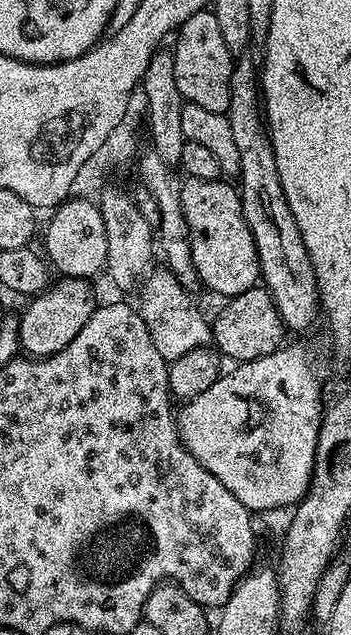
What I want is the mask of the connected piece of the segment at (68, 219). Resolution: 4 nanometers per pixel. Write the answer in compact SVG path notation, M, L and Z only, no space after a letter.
M67 198L49 213L50 221L46 224L46 252L44 256L52 265L53 271L63 277L75 276L81 280L94 278L97 272L101 273L106 266L108 254L108 238L104 234L104 218L100 214L97 203L90 200L74 200Z

